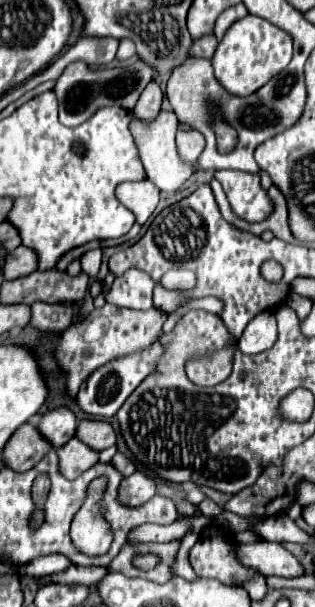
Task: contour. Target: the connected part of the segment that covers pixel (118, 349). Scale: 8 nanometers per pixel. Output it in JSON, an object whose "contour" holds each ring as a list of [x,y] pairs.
{"contour":[[[106,304],[104,308],[94,308],[80,324],[66,328],[60,334],[58,346],[54,350],[56,364],[66,374],[66,394],[70,398],[76,398],[80,384],[96,368],[108,364],[114,358],[122,358],[152,346],[160,336],[164,320],[166,320],[164,312],[154,312],[154,308],[150,308],[148,312],[136,312],[136,310],[128,310],[128,308],[124,310],[112,304]]]}

